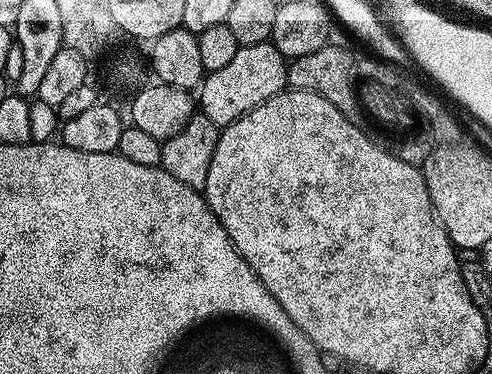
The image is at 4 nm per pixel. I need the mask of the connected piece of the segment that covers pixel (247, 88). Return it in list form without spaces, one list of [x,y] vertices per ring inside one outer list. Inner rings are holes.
[[[272,42],[246,45],[245,47],[240,46],[238,53],[234,53],[234,58],[223,69],[205,74],[204,82],[198,88],[198,107],[206,117],[210,117],[210,121],[214,121],[217,127],[223,129],[238,117],[250,113],[250,109],[262,105],[262,101],[270,101],[270,97],[274,97],[287,87],[288,63],[284,58],[284,54]]]

